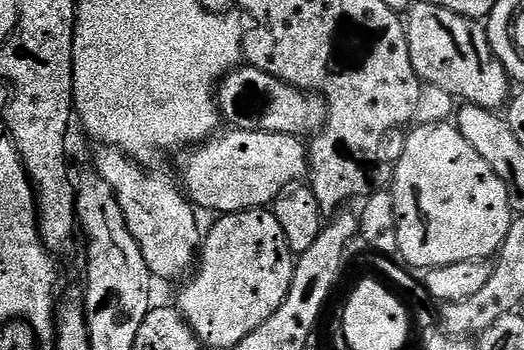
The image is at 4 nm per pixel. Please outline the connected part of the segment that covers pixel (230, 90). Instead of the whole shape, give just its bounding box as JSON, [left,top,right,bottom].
[216,63,328,139]

